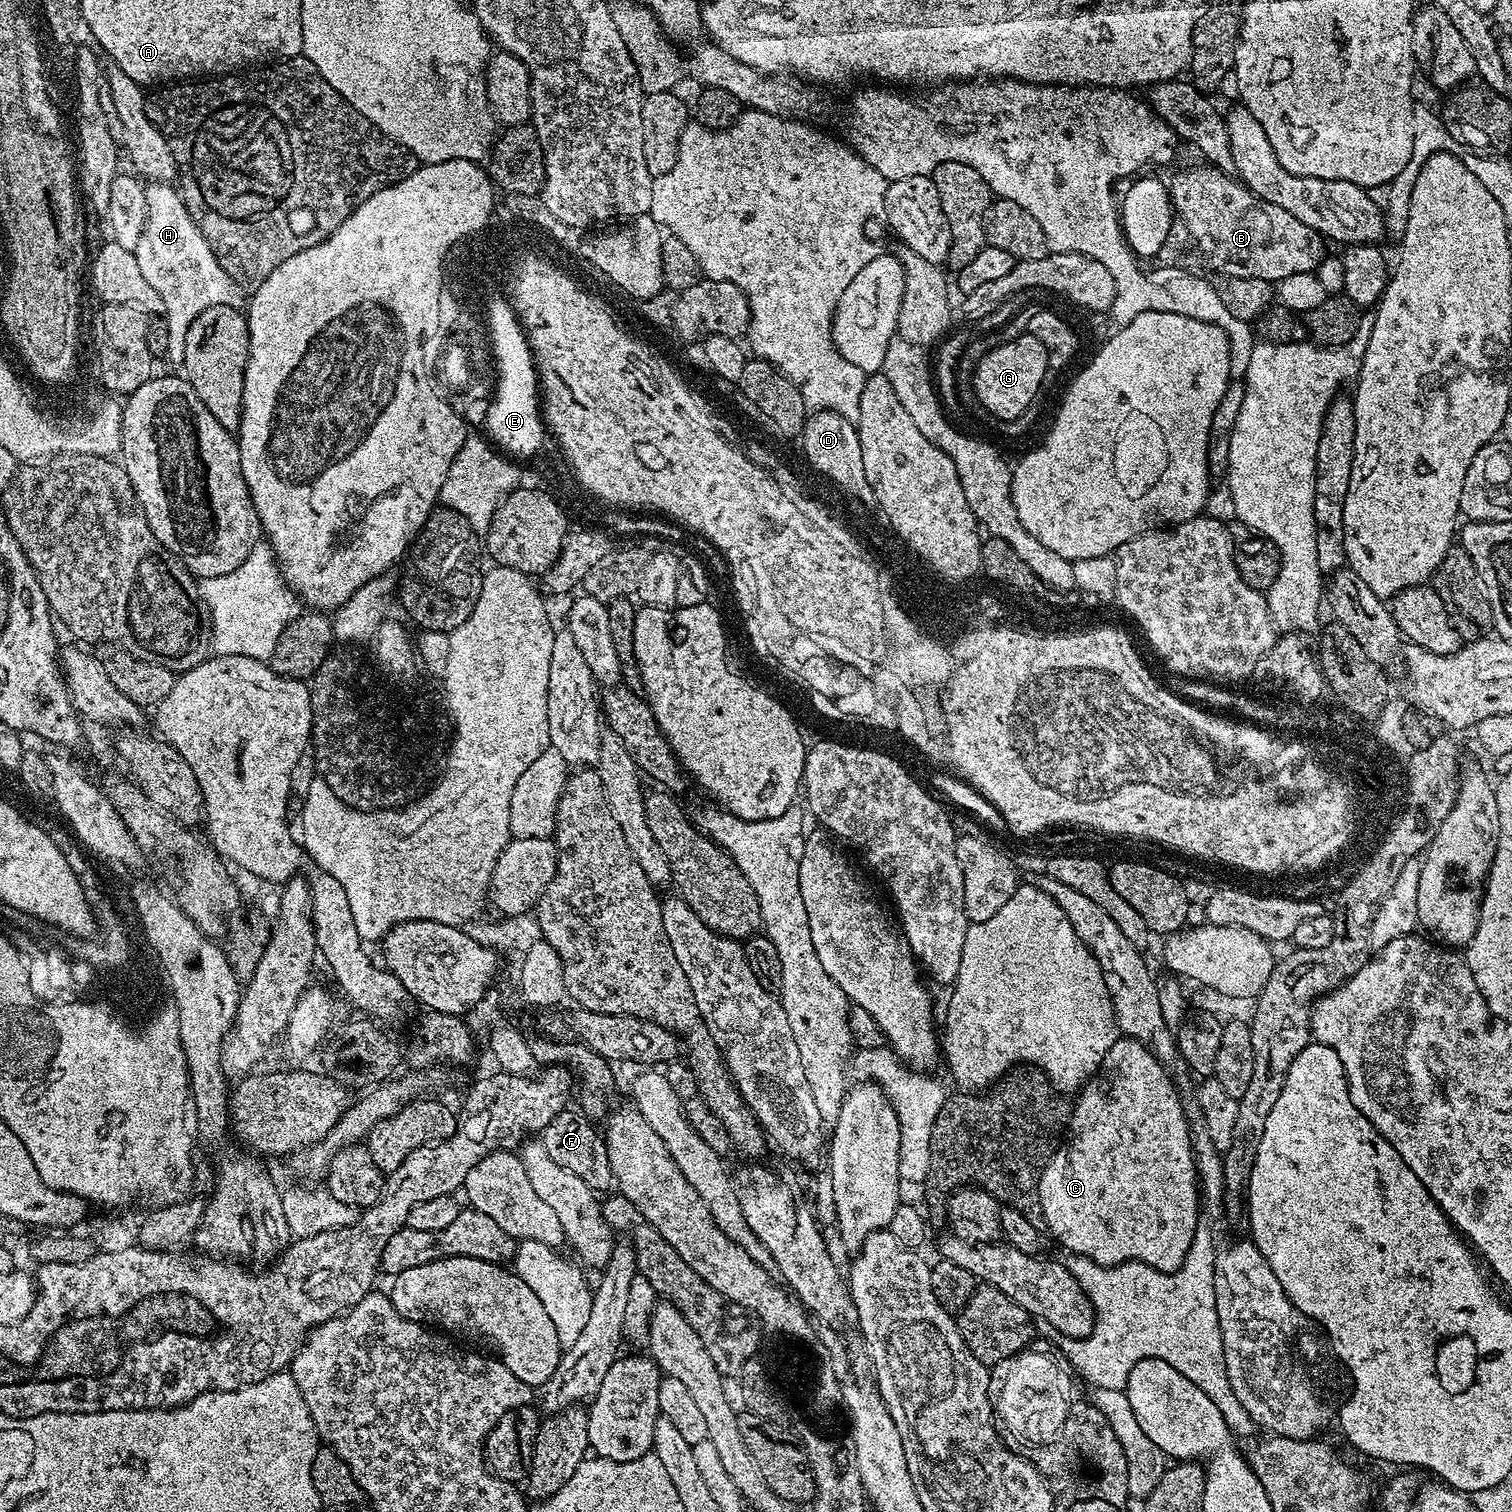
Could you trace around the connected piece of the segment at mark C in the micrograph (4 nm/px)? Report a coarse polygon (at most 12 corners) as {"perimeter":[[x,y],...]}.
{"perimeter":[[1118,1038],[1038,1199],[1073,1257],[1180,1264],[1184,1100]]}

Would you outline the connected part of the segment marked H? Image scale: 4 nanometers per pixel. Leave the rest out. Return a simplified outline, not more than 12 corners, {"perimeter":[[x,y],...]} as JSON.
{"perimeter":[[145,187],[135,254],[158,290],[168,360],[186,330],[210,306],[243,309],[184,197]]}

